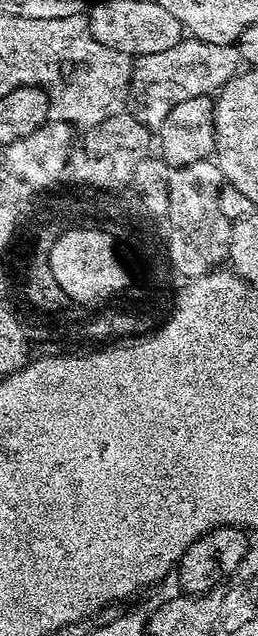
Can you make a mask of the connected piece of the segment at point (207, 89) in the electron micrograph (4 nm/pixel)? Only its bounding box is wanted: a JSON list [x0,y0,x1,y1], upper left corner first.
[128,36,242,132]

